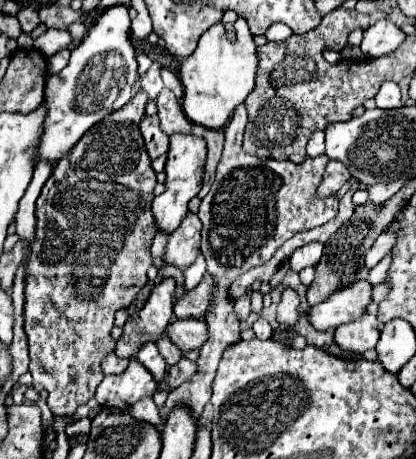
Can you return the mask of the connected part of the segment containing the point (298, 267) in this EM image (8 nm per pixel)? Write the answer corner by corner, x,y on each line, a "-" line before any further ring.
308,243
300,249
296,249
290,257
290,269
300,273
304,267
310,267
310,265
316,265
322,257
322,245
320,243

